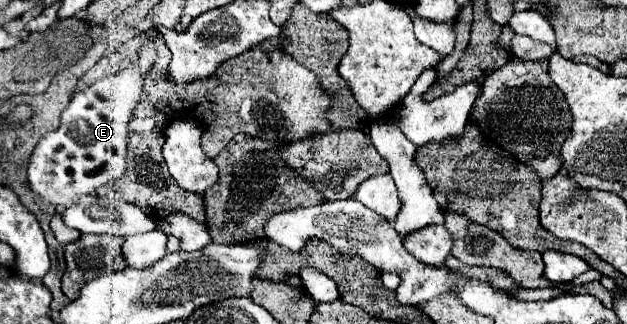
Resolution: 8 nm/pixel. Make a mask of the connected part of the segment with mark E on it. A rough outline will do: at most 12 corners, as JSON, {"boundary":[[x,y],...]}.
{"boundary":[[156,49],[74,95],[28,165],[58,211],[124,175]]}

